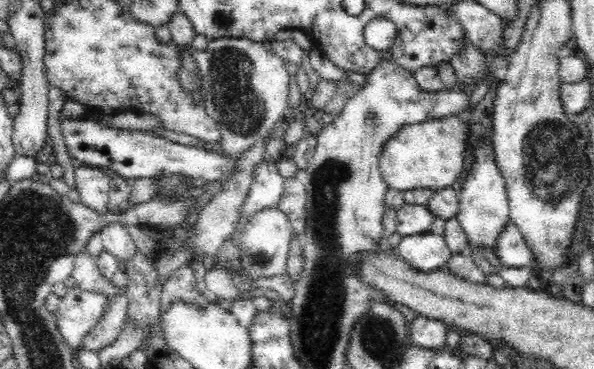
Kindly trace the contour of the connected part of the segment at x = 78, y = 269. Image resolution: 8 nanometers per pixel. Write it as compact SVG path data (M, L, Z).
M80 251L74 257L71 277L80 289L86 291L103 291L110 297L120 293L120 287L112 287L110 281L102 276L97 266L97 258L90 256L87 251Z

